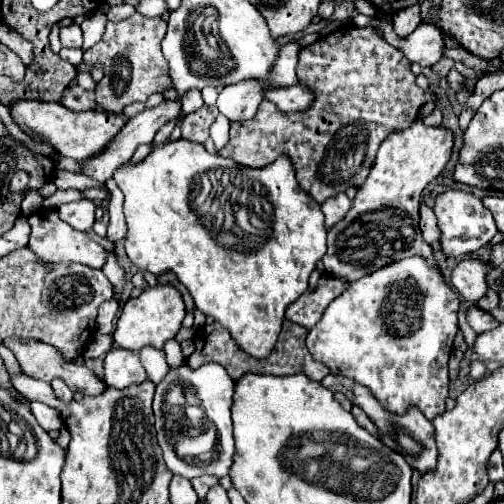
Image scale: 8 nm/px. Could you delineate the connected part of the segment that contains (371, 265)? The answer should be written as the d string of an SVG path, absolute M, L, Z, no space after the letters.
M420 118L414 120L406 130L388 134L388 138L380 144L378 156L374 160L374 166L366 182L358 188L350 212L332 230L328 230L328 252L324 254L322 262L326 272L330 272L330 276L354 282L390 262L398 262L414 254L424 256L428 264L436 264L432 256L432 248L424 242L422 232L418 228L418 208L420 208L422 190L444 170L444 166L452 156L452 148L454 148L452 130L442 126L426 126Z

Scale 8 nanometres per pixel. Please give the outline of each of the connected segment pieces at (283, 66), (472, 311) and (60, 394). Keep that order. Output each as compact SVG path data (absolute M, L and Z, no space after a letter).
M286 44L280 50L280 56L274 64L272 78L268 84L274 86L292 86L296 84L296 64L298 64L298 46L296 44Z
M476 304L468 308L466 320L468 320L468 324L476 330L476 334L482 334L482 332L486 332L486 330L492 330L492 328L496 328L496 326L500 324L490 312L480 310Z
M54 380L52 382L52 388L54 388L54 394L56 394L58 400L62 400L62 402L72 402L74 400L72 398L72 392L68 390L68 386L62 380Z

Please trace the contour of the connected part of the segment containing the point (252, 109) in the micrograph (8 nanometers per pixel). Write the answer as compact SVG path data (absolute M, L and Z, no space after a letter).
M244 80L240 84L224 86L218 94L218 110L230 122L244 122L256 116L258 104L262 102L262 88L264 82Z

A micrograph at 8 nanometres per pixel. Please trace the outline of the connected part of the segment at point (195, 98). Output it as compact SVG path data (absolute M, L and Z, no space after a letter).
M192 89L182 97L182 111L184 114L192 113L204 105L201 91Z

